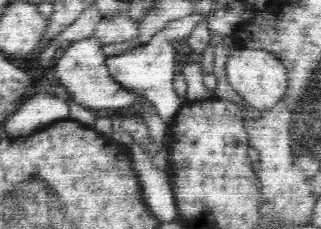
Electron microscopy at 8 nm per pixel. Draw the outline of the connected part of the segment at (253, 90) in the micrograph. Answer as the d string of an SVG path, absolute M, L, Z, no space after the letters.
M239 46L233 53L228 54L226 62L226 78L233 90L236 90L247 104L261 112L270 109L287 94L289 88L287 69L274 54L269 54L263 49Z

